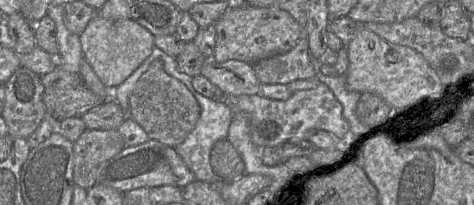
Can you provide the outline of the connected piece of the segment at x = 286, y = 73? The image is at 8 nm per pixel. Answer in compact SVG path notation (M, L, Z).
M307 37L299 39L294 48L253 64L261 84L288 84L297 79L316 78Z

